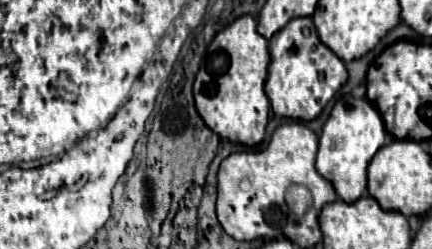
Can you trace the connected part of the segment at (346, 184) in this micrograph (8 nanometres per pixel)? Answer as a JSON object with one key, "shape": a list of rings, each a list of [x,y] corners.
{"shape":[[[343,95],[335,103],[319,135],[319,153],[315,167],[333,185],[339,199],[343,199],[345,203],[353,203],[367,193],[367,165],[383,145],[385,137],[387,131],[381,115],[367,99]]]}

